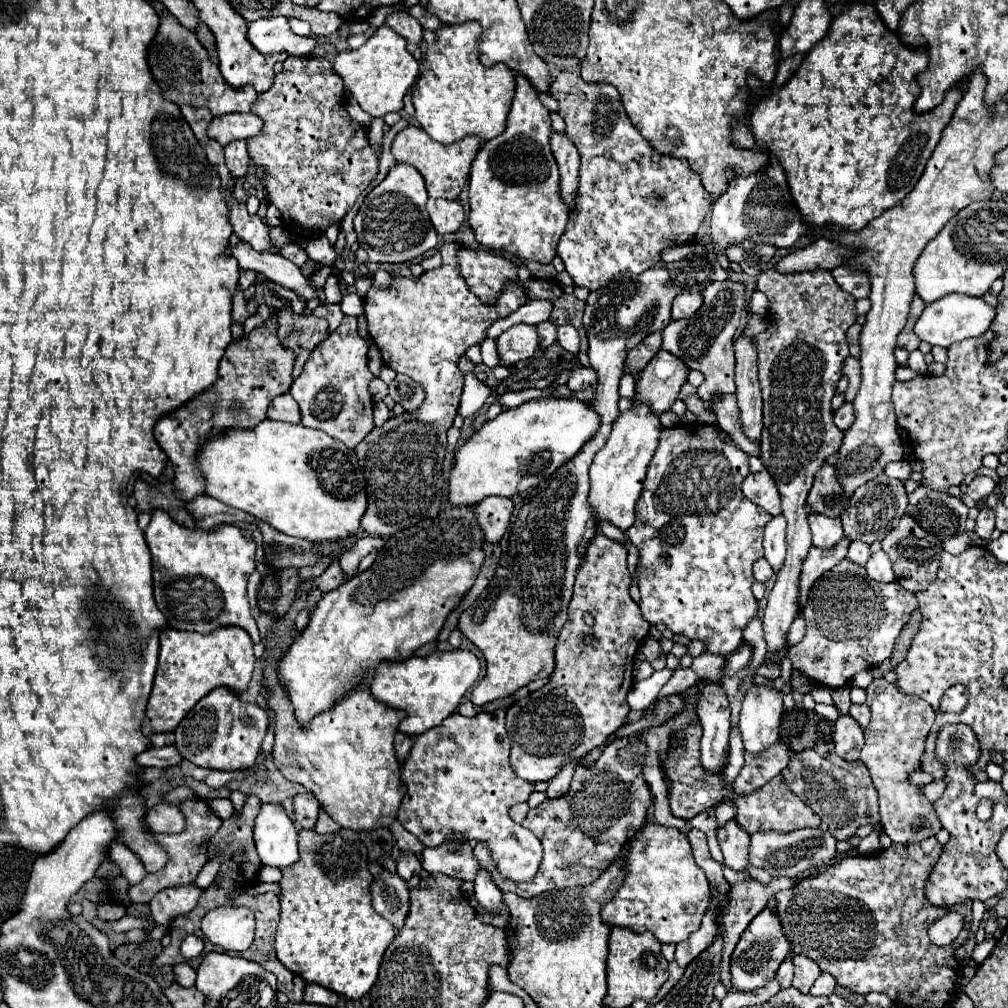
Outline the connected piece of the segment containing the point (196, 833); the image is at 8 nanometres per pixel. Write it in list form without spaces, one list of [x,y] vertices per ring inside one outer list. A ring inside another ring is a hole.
[[[201,797],[195,799],[187,799],[181,805],[181,813],[185,817],[185,829],[183,833],[175,833],[175,835],[157,835],[147,831],[147,835],[153,837],[153,841],[163,847],[169,855],[167,865],[157,871],[157,873],[147,873],[147,877],[137,883],[137,885],[129,885],[127,889],[127,899],[131,903],[149,903],[159,891],[167,889],[167,887],[177,887],[177,885],[189,885],[191,881],[195,881],[195,877],[199,875],[201,867],[207,863],[207,841],[219,831],[221,827],[221,819],[213,813],[213,809],[209,807],[209,803]],[[191,867],[193,867],[193,877],[191,877]]]

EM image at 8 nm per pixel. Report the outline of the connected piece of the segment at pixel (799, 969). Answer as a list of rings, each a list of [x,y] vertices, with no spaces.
[[[793,955],[793,963],[795,963],[795,977],[793,977],[793,987],[797,987],[801,993],[809,993],[811,985],[815,983],[815,979],[819,977],[821,969],[817,967],[817,963],[805,955]]]

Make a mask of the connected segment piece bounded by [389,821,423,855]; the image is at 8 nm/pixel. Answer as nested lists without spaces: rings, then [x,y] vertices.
[[[395,821],[395,823],[389,827],[389,831],[393,833],[393,837],[395,837],[395,841],[397,841],[397,845],[399,845],[401,851],[413,853],[413,855],[419,855],[419,853],[423,851],[423,845],[421,845],[411,833],[407,833],[407,831],[399,825],[399,821]]]

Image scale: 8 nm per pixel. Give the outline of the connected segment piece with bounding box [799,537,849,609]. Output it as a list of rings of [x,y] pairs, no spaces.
[[[843,537],[833,549],[829,551],[821,551],[817,547],[811,547],[809,549],[809,555],[805,557],[803,561],[803,569],[801,569],[801,585],[799,585],[799,609],[803,609],[805,601],[807,601],[807,595],[809,595],[809,589],[813,587],[813,583],[823,575],[827,573],[829,569],[833,569],[847,553],[847,547],[849,547],[849,539]]]

